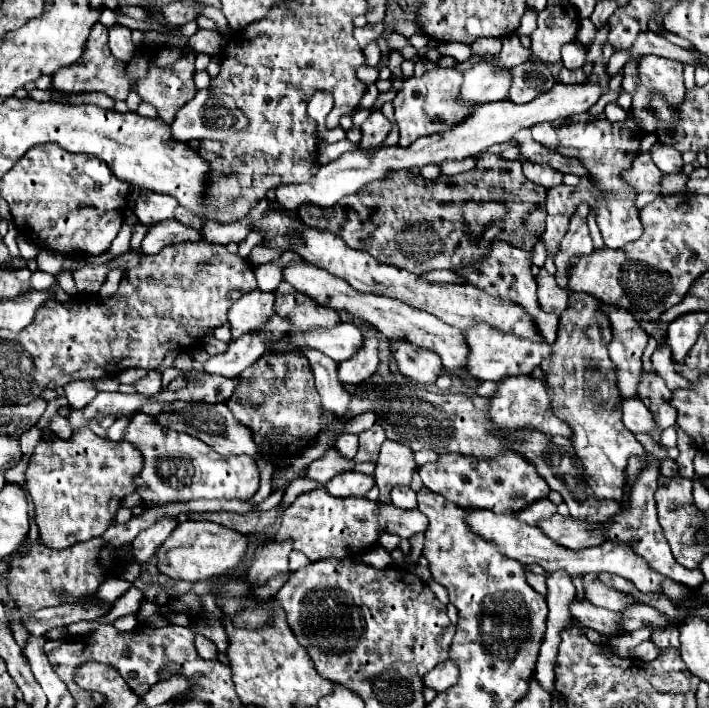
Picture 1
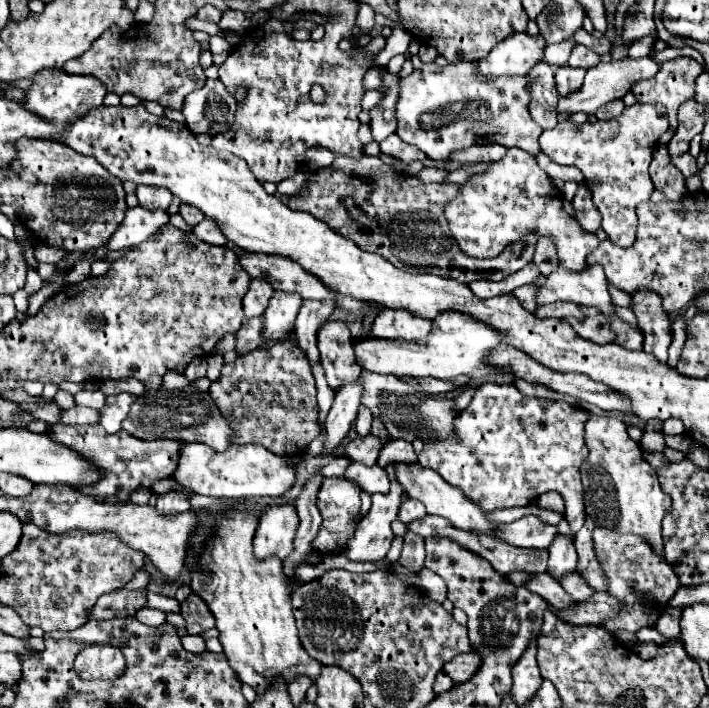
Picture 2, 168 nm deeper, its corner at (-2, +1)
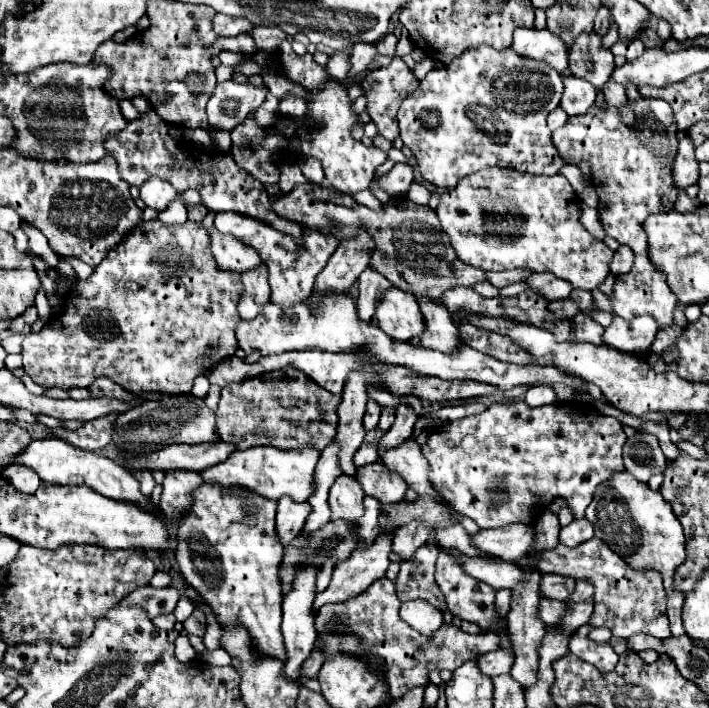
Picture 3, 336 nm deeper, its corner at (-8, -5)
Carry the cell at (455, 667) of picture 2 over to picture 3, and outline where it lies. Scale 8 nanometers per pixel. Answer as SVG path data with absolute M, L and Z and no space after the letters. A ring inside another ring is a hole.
M493 650L477 658L477 666L483 674L487 676L497 676L497 674L507 674L513 666L513 656L507 654L507 650Z

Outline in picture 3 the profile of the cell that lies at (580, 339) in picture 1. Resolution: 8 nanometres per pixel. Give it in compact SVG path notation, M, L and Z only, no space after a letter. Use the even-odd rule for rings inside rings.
M627 470L613 474L613 478L601 482L593 494L593 502L587 508L585 518L593 524L595 536L603 538L611 550L615 550L629 566L635 568L655 568L661 570L663 584L667 590L667 616L671 622L671 634L683 636L681 610L685 596L673 590L675 568L685 560L685 532L677 520L671 504L661 496L659 490L651 490L647 482L635 480ZM645 520L661 520L661 536L657 532L643 532L637 526Z

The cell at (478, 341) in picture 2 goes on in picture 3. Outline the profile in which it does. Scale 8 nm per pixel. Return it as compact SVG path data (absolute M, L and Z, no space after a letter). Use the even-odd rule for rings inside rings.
M431 300L431 302L419 302L423 306L423 314L427 318L427 330L419 336L419 338L413 338L411 344L413 346L423 346L423 348L429 348L429 350L439 350L443 354L451 354L455 352L459 346L463 346L461 342L461 336L459 336L459 326L451 320L451 314L447 312L445 306L439 306L439 300Z

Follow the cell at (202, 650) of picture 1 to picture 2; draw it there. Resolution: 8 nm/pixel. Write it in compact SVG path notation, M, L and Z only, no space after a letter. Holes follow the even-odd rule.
M181 636L181 646L193 654L205 652L205 642L201 636Z

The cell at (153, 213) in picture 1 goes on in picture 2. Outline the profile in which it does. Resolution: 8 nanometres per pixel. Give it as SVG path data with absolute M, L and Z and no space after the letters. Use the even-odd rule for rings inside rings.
M137 186L137 198L139 198L139 206L147 208L147 210L167 210L171 204L173 194L167 188L145 188L145 186Z

